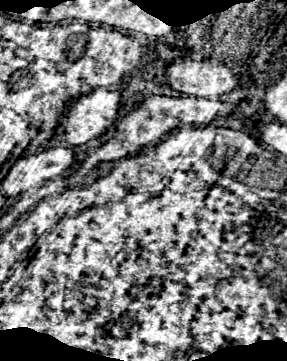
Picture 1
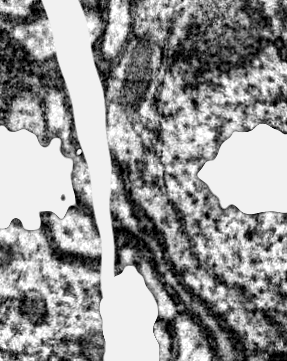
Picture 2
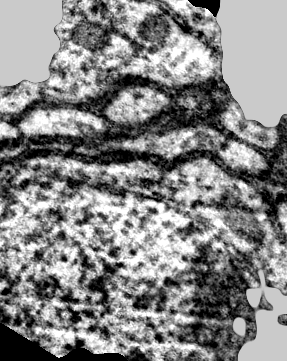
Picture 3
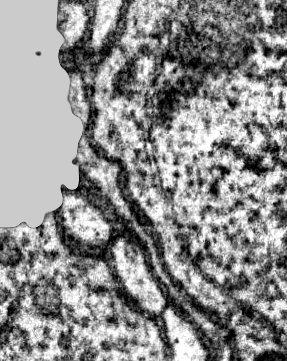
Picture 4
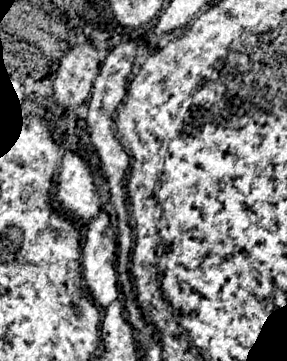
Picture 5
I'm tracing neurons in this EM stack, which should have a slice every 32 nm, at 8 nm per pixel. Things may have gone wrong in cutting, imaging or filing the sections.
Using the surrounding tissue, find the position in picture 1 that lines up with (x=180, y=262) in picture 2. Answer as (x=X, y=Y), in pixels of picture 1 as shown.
(x=60, y=204)

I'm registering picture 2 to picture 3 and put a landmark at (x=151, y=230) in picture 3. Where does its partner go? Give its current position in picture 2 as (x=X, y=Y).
(x=192, y=148)

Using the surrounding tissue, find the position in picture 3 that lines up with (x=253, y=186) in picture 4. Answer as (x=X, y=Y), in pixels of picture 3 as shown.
(x=82, y=271)

